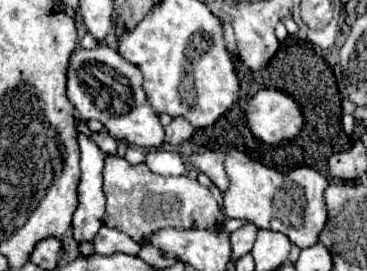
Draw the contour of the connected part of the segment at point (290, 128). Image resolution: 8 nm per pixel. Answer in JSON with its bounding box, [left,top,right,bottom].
[246,89,304,145]

